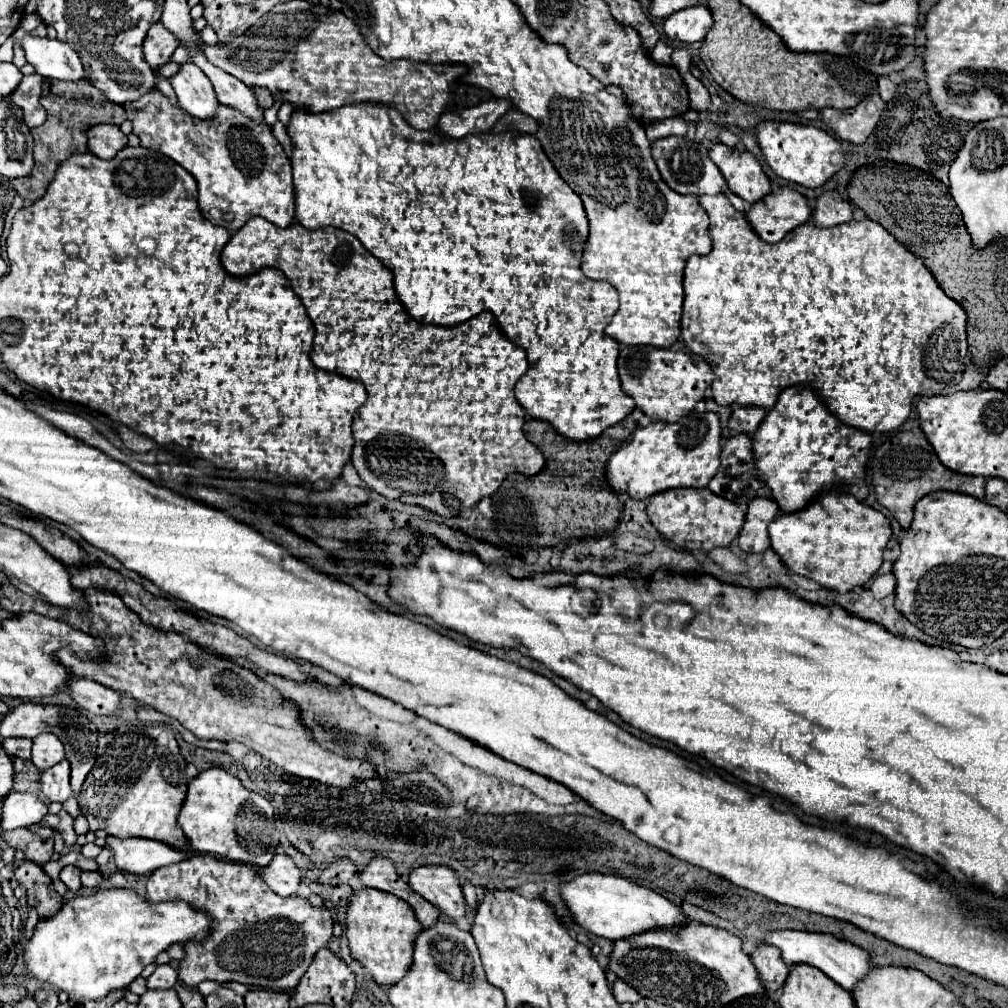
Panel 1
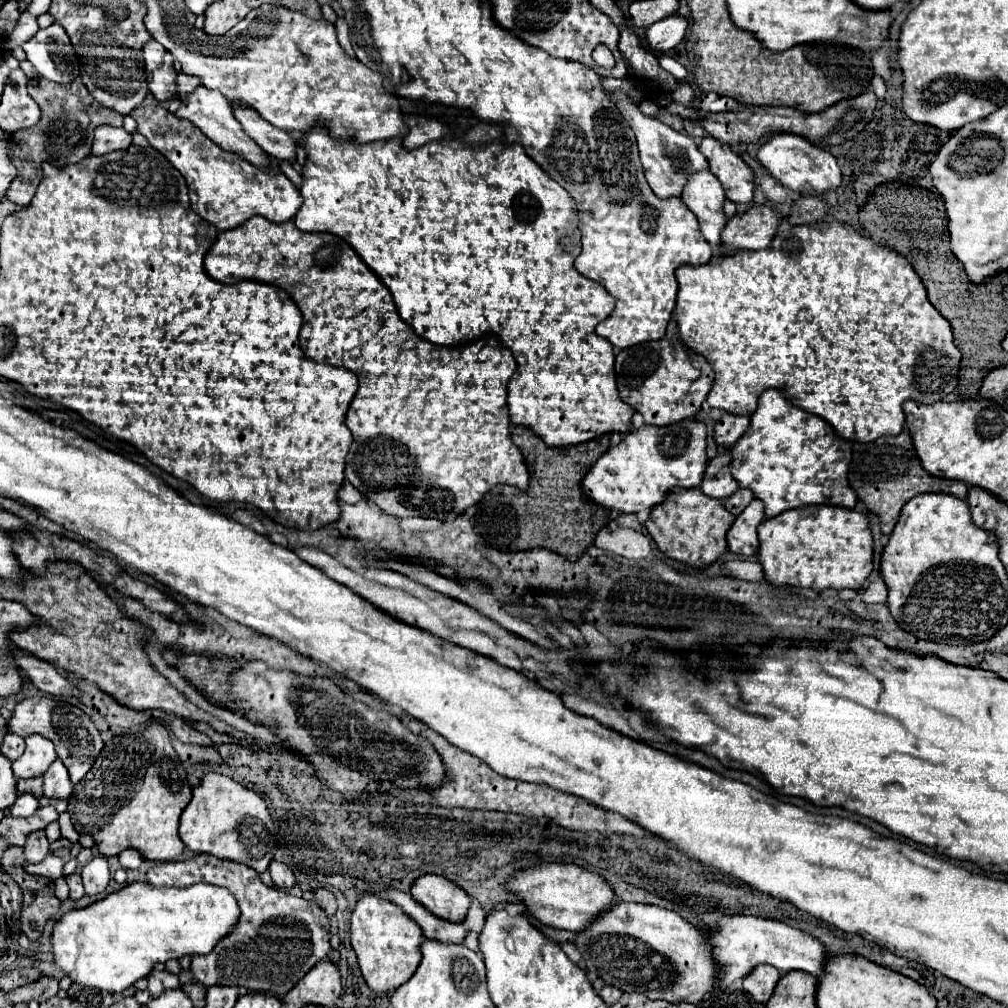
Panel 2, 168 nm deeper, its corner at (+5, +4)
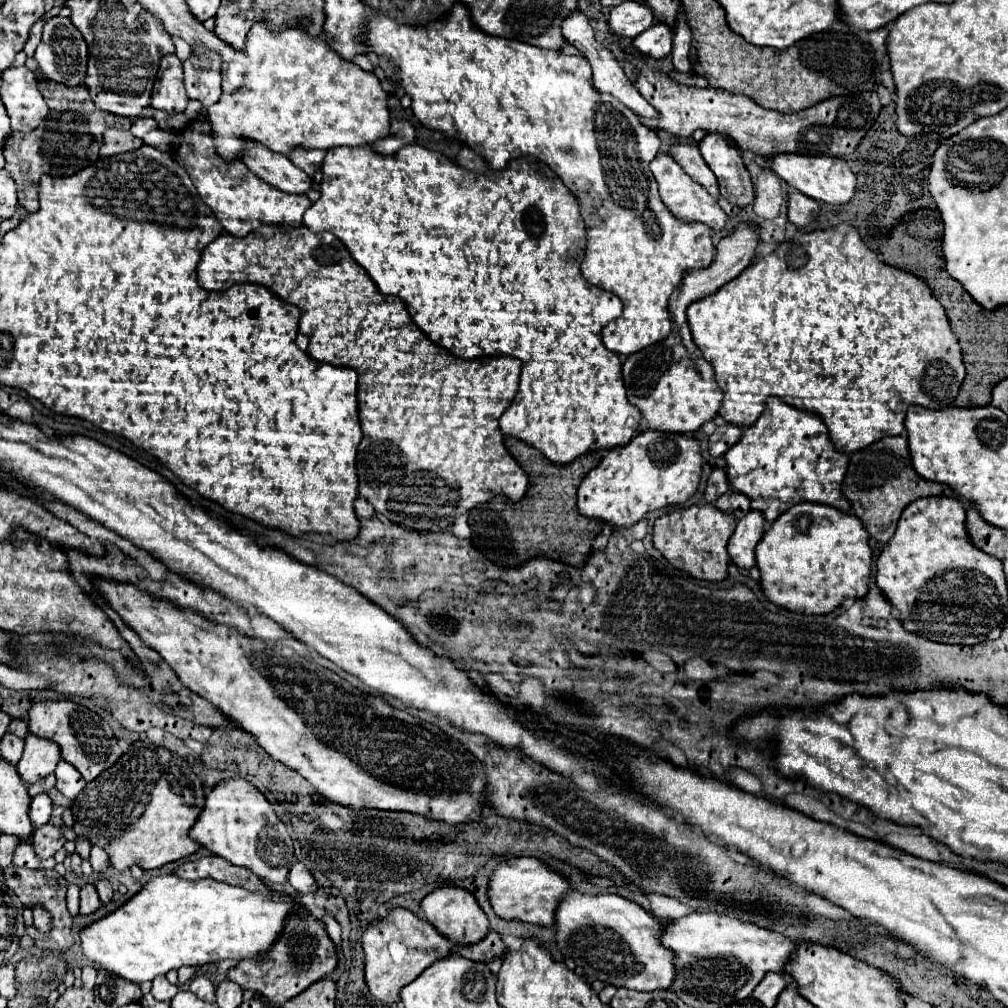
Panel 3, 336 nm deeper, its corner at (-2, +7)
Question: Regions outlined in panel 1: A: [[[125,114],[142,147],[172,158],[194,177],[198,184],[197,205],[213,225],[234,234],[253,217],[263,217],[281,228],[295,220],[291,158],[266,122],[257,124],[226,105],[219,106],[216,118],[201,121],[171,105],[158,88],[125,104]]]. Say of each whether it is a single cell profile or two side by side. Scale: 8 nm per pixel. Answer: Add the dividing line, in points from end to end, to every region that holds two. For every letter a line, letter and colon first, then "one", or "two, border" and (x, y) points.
A: one

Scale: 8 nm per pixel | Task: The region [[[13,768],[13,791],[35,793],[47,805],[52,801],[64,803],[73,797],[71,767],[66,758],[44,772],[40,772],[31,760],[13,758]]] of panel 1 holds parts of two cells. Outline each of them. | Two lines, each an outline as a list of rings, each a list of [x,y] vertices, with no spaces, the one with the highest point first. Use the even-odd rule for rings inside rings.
[[[13,758],[14,786],[13,791],[29,792],[39,795],[48,805],[50,802],[41,790],[41,772],[31,760]]]
[[[64,758],[56,765],[50,767],[50,769],[41,772],[41,790],[43,796],[49,802],[57,801],[58,803],[64,803],[64,801],[73,797],[70,780],[70,762]]]

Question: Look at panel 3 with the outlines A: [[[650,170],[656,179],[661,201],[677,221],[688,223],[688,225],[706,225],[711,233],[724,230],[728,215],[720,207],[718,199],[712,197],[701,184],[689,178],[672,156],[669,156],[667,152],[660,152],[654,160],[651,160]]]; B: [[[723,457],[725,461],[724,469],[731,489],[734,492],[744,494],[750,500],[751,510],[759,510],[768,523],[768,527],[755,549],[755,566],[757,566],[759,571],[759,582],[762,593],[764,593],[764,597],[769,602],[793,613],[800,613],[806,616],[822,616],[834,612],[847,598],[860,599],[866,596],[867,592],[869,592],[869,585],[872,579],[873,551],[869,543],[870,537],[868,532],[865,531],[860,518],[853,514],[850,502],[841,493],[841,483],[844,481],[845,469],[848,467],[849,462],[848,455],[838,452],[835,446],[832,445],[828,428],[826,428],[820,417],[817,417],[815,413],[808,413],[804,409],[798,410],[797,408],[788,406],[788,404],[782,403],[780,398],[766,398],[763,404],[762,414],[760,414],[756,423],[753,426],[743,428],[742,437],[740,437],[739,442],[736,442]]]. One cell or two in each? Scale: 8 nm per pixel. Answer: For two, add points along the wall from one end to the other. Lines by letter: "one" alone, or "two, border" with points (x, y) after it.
A: one
B: two, border (852, 513), (814, 501), (800, 501), (788, 507), (768, 524)

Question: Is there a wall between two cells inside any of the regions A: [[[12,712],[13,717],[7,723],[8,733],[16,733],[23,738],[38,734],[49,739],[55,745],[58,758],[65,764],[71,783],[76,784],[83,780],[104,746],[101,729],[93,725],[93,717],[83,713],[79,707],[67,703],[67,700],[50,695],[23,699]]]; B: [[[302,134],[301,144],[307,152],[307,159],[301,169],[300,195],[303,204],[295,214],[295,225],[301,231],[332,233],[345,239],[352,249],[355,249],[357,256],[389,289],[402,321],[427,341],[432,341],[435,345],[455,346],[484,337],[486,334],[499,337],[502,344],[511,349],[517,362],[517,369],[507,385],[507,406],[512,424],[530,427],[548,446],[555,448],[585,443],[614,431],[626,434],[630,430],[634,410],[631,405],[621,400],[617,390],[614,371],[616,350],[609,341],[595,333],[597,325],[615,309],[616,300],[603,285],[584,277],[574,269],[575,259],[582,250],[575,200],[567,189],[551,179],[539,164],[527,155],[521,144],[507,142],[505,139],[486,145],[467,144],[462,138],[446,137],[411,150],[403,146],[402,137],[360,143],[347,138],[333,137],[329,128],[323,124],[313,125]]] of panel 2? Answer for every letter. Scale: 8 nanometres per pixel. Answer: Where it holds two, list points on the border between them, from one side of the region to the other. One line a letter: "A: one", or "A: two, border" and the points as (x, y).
A: one
B: one

